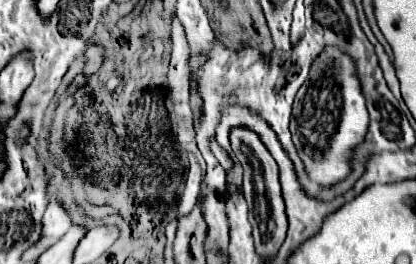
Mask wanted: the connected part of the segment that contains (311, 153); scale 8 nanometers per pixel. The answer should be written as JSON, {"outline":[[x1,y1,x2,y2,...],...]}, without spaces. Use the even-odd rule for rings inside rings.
{"outline":[[327,45,311,65,309,79,299,87,291,115,293,145,305,165,311,181,321,187,331,187,351,173,351,157,369,129,369,113,355,63,337,45]]}

